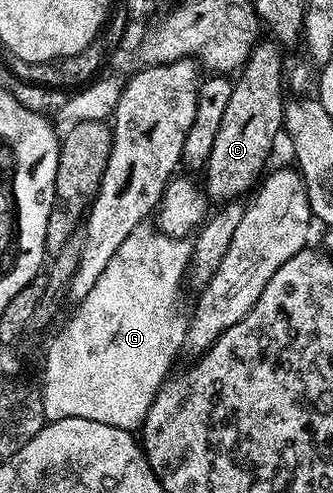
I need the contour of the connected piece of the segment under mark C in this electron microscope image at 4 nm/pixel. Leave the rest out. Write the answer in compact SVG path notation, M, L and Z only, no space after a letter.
M258 42L249 60L240 68L231 101L227 101L227 113L223 113L223 122L215 136L215 145L211 145L211 157L203 168L203 175L206 175L204 190L217 205L240 200L241 194L262 178L265 162L273 151L273 142L283 131L287 99L281 96L282 48L276 42L268 42Z

